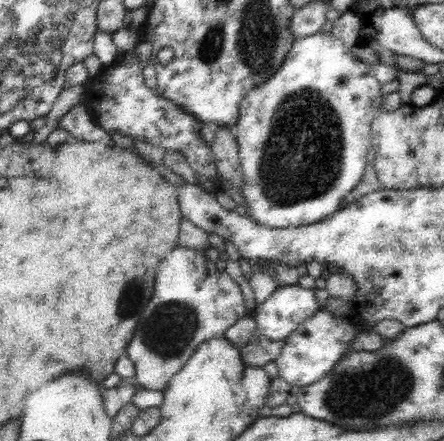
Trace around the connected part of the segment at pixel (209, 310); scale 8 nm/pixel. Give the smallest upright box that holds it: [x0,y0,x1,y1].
[125,244,251,391]

